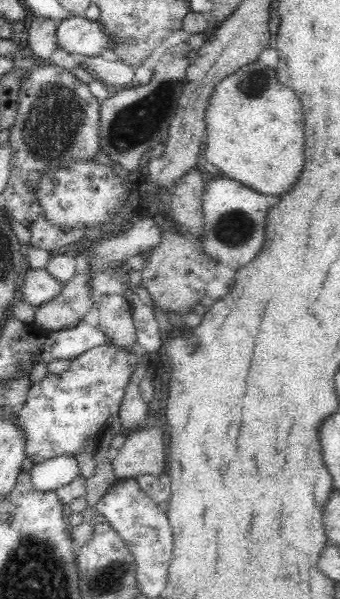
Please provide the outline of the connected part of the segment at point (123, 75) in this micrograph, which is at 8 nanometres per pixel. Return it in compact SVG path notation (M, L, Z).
M97 55L78 59L93 78L104 82L112 91L129 84L135 73L134 67L125 64L122 60L114 60L110 56Z

